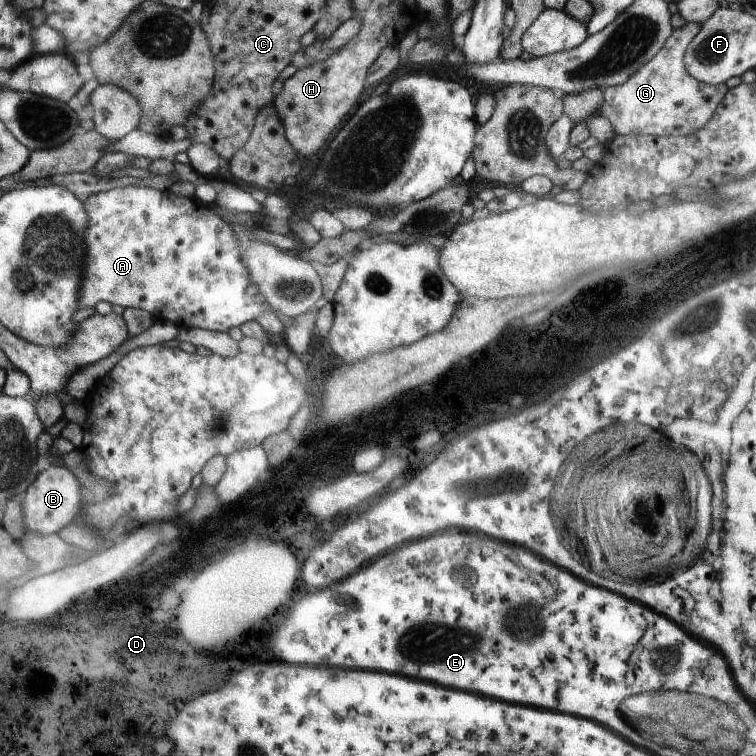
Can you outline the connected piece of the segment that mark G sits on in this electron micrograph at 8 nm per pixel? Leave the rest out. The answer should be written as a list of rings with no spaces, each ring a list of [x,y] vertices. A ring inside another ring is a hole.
[[[685,23],[674,30],[659,52],[620,85],[602,88],[603,100],[598,110],[611,123],[615,135],[653,135],[682,137],[700,129],[728,92],[724,84],[708,85],[694,79],[684,65],[688,42],[700,32],[697,23]]]

